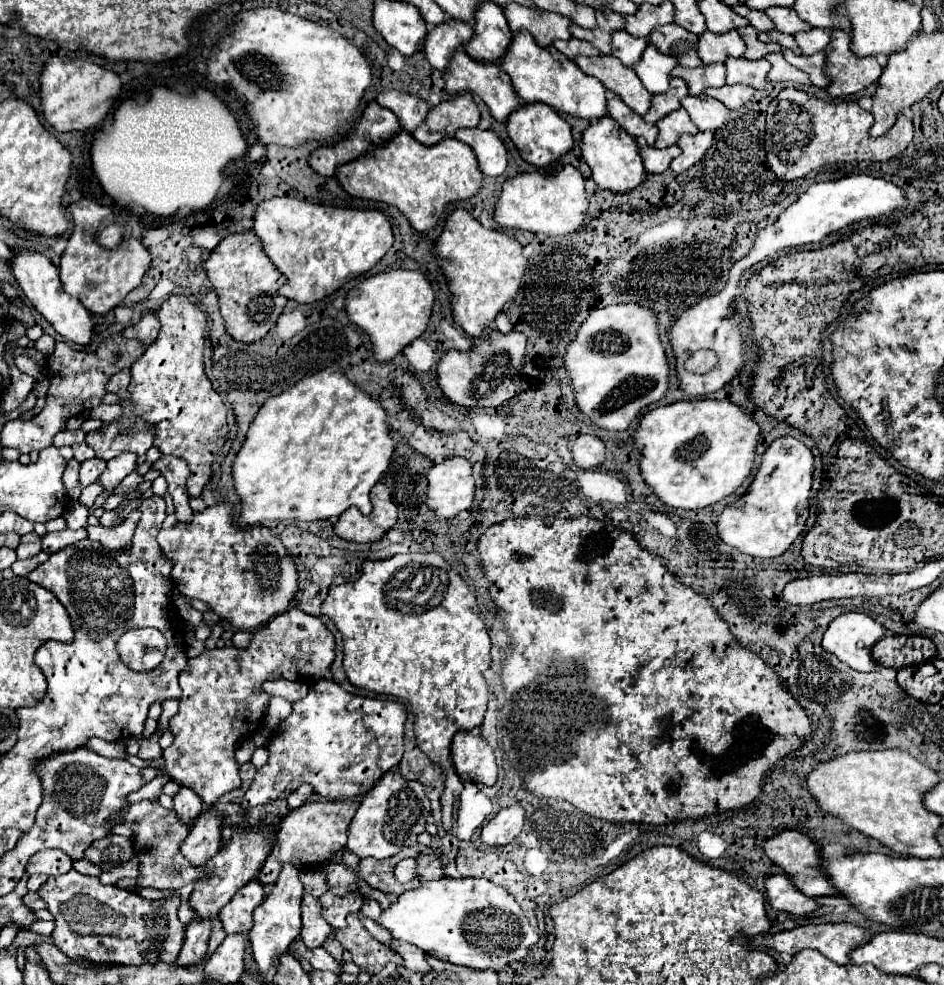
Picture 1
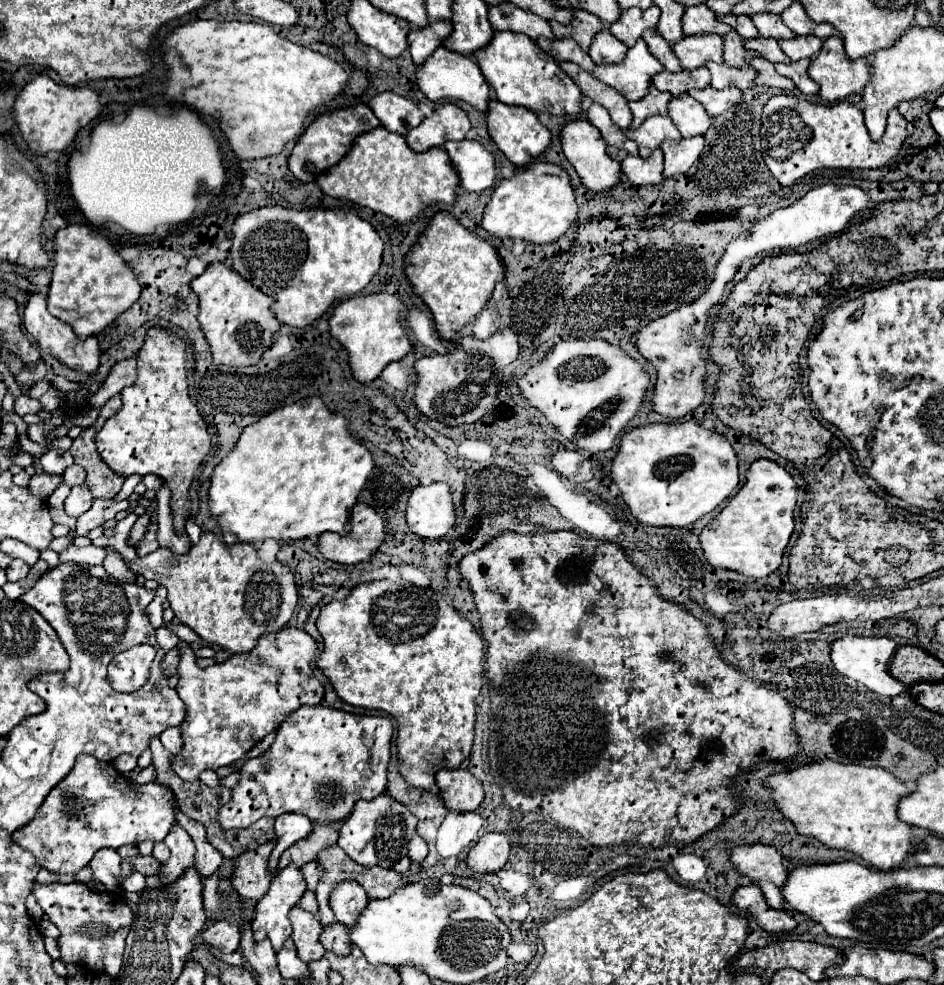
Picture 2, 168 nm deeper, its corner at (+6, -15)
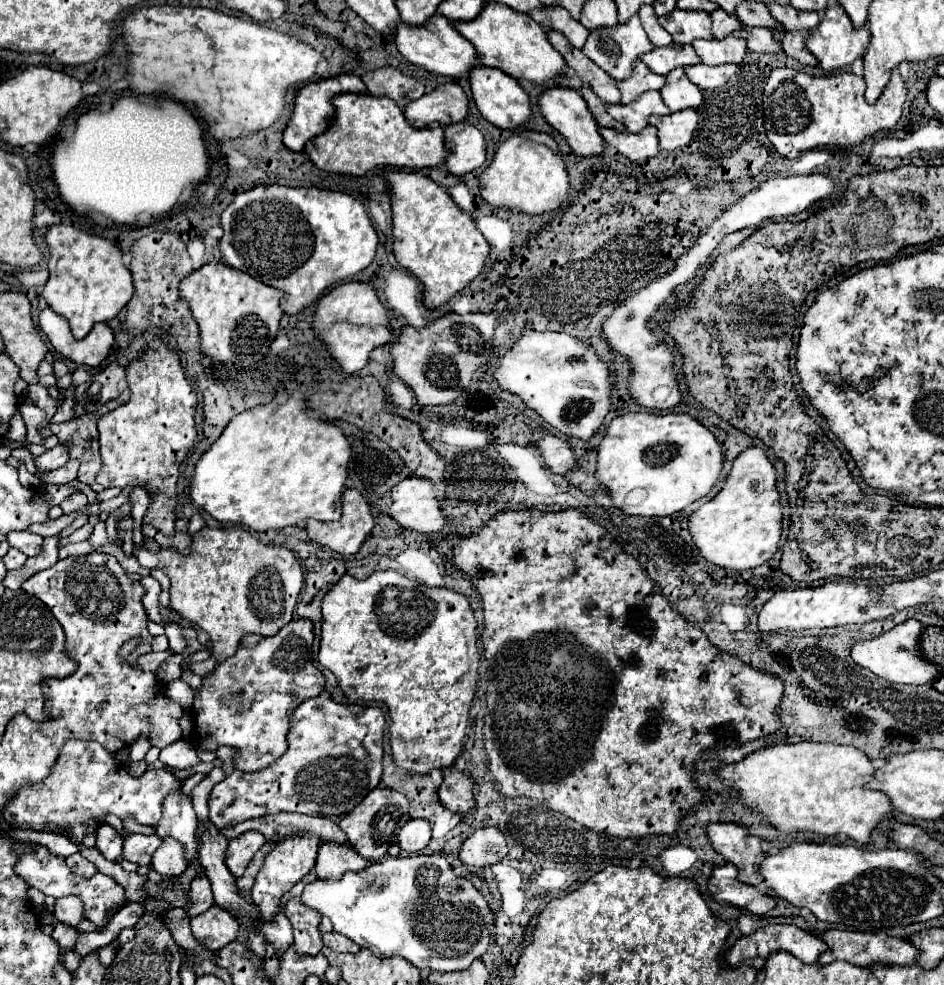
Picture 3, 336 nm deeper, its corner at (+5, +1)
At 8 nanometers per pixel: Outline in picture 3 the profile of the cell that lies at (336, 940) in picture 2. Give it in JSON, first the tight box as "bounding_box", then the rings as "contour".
{"bounding_box":[323,932,361,954],"contour":[[[331,932],[331,934],[323,934],[323,942],[327,948],[331,948],[333,952],[349,952],[349,954],[355,954],[359,952],[361,948],[357,944],[353,944],[353,940],[337,934],[337,932]]]}

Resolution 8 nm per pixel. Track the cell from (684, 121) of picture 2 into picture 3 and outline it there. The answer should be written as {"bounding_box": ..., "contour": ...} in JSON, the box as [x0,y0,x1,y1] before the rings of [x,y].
{"bounding_box":[661,68,703,112],"contour":[[[675,68],[673,72],[667,74],[667,82],[661,88],[661,98],[669,106],[671,112],[697,108],[703,102],[701,90],[685,76],[683,68]]]}

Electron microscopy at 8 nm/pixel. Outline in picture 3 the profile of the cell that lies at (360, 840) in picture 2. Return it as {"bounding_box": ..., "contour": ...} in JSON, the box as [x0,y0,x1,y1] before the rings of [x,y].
{"bounding_box":[339,788,409,862],"contour":[[[375,788],[363,798],[363,802],[355,810],[351,810],[347,816],[341,818],[339,828],[347,834],[349,844],[353,844],[353,848],[363,858],[367,858],[369,862],[375,862],[377,858],[387,854],[387,848],[391,844],[397,842],[397,832],[407,820],[409,820],[409,800],[395,790]]]}

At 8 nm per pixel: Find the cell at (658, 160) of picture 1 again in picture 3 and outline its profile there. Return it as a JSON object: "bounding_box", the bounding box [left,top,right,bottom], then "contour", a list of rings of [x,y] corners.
{"bounding_box":[599,126,659,162],"contour":[[[645,126],[641,132],[619,132],[613,128],[599,128],[599,134],[603,140],[611,146],[615,146],[623,156],[627,156],[631,162],[641,162],[651,156],[657,156],[659,152],[659,140],[657,140],[657,128]]]}

